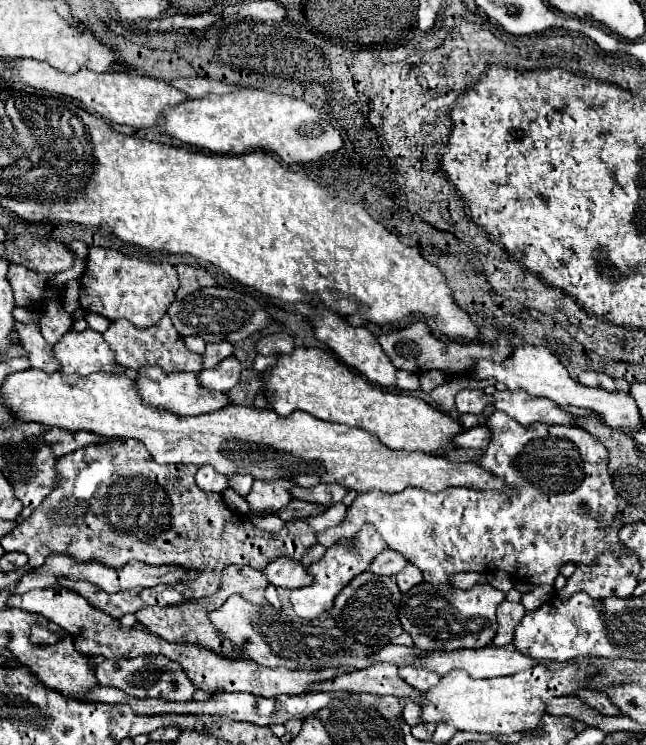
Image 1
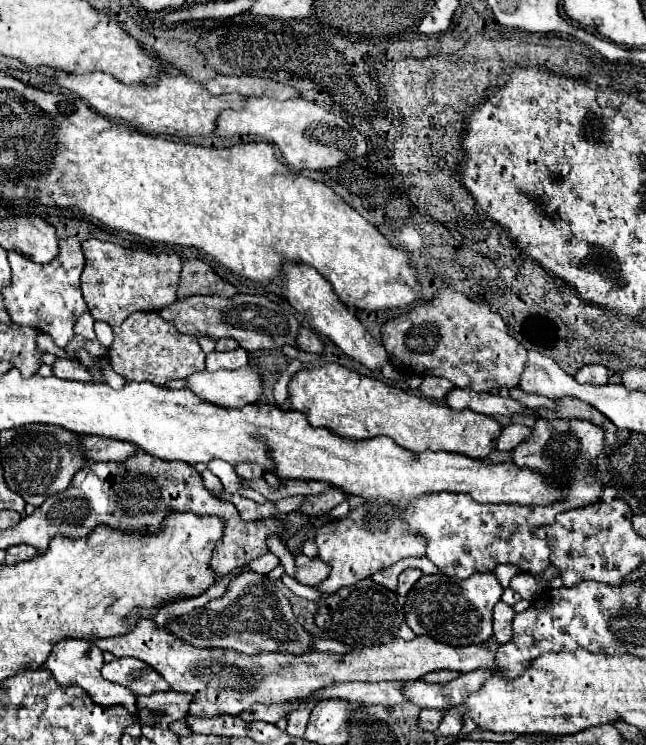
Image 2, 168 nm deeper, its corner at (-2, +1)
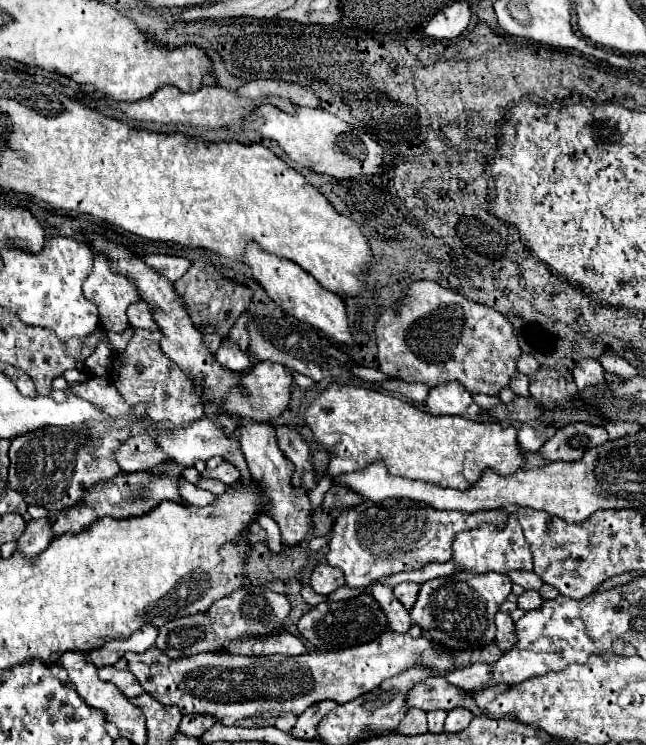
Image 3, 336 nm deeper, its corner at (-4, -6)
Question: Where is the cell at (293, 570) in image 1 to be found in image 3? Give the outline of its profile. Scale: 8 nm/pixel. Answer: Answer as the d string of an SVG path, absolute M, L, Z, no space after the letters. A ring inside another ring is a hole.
M319 565L319 567L315 567L315 571L311 575L311 587L321 595L329 595L343 585L345 585L345 577L343 577L341 569L331 567L331 565Z

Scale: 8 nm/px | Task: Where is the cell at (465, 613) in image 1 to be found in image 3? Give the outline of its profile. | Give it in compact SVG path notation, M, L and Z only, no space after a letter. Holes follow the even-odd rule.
M461 571L449 577L437 577L421 585L417 603L409 613L413 623L421 625L423 633L439 645L447 645L449 649L485 647L495 639L493 617L499 611L499 605L509 597L511 585L511 579L501 573L473 575Z

